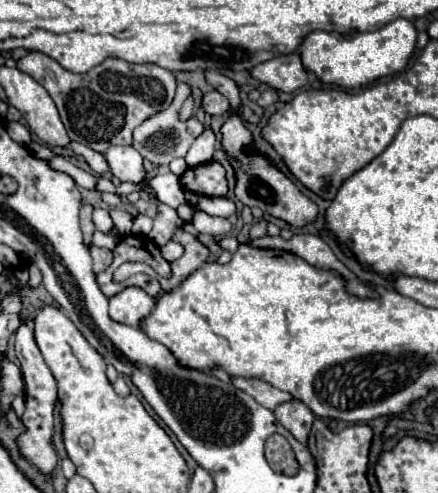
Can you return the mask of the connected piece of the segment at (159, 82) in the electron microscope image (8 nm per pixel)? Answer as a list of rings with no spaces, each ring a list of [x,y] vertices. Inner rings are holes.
[[[31,51],[17,61],[17,67],[49,91],[71,141],[79,141],[99,153],[105,153],[111,145],[131,145],[133,129],[147,121],[147,117],[167,109],[173,103],[177,87],[171,71],[153,63],[131,65],[123,59],[105,59],[87,75],[77,75],[63,69],[55,59]]]

